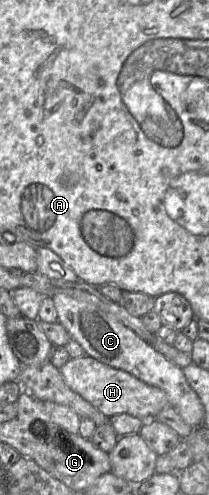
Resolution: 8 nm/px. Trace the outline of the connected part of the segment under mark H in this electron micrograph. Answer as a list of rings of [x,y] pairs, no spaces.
[[[91,356],[71,358],[60,368],[67,386],[103,413],[107,418],[126,413],[143,420],[155,419],[156,415],[170,405],[166,393],[144,383],[134,375],[110,367]]]

